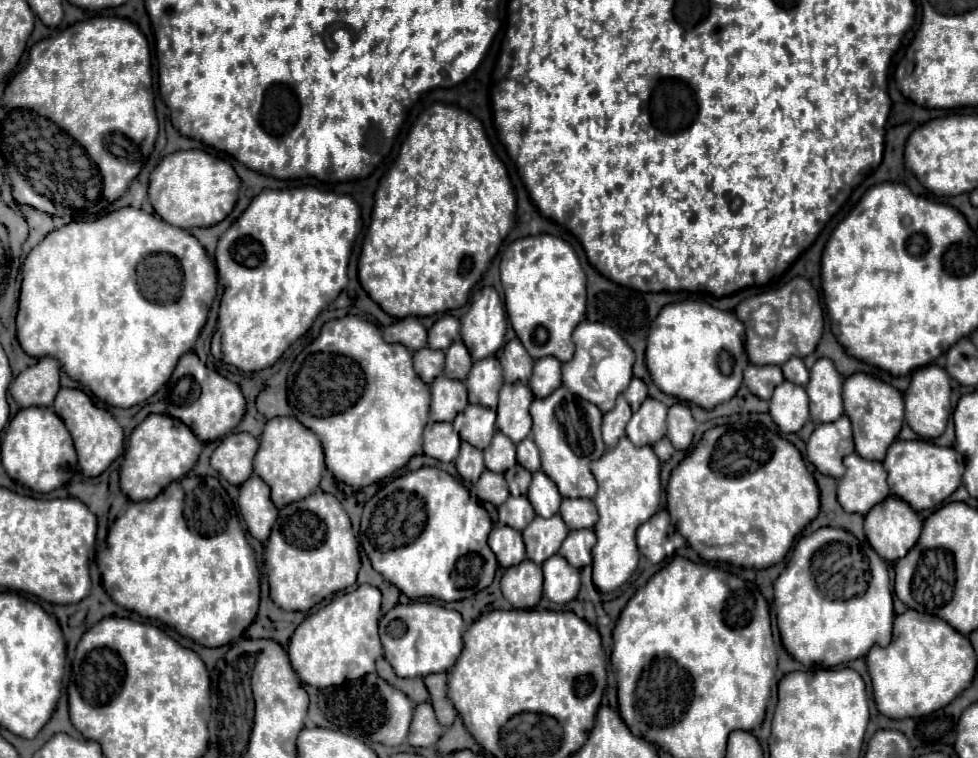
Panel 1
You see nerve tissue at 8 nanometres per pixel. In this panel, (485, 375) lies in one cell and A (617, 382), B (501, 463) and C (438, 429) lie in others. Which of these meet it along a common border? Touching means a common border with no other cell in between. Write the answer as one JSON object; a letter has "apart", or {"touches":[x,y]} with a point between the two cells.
{"A":"apart","B":"apart","C":"apart"}

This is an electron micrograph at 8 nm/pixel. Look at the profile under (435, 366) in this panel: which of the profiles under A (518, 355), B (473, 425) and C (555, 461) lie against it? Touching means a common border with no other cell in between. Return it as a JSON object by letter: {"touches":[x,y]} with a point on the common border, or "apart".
{"A":"apart","B":"apart","C":"apart"}

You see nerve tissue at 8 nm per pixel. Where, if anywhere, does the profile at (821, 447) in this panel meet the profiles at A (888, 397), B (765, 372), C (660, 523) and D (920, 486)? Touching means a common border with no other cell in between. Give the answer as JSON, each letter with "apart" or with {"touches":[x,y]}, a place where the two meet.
{"A":{"touches":[851,431]},"B":"apart","C":"apart","D":"apart"}

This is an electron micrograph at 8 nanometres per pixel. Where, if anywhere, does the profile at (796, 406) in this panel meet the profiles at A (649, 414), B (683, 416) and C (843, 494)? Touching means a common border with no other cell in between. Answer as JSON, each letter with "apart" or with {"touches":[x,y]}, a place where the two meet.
{"A":"apart","B":"apart","C":"apart"}

